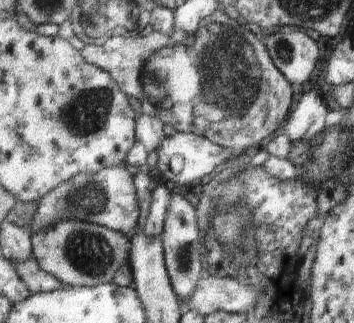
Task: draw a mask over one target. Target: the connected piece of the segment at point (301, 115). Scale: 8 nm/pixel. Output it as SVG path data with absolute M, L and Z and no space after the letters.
M308 92L302 96L281 131L285 132L292 142L310 141L316 139L320 132L326 131L326 116L331 109L319 92Z

